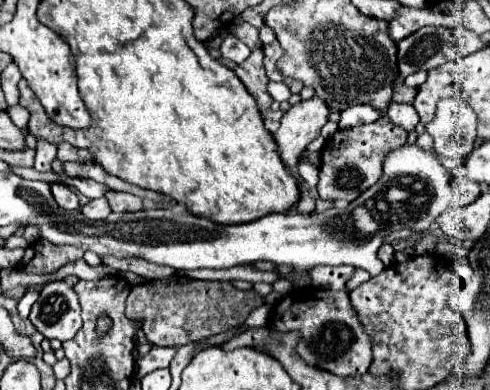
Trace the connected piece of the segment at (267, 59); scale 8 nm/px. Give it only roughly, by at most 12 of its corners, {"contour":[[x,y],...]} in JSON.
{"contour":[[281,44],[263,46],[263,64],[271,80],[283,80],[277,60],[283,56]]}

